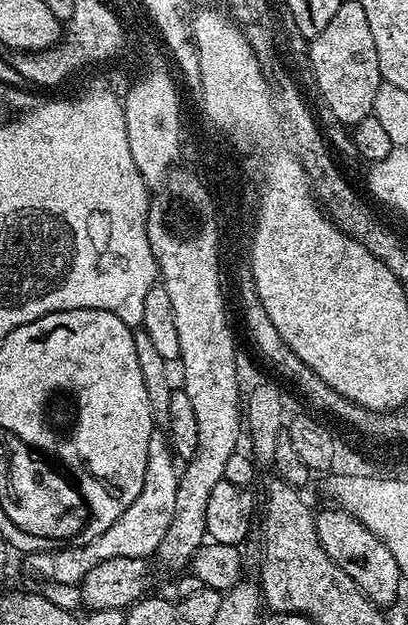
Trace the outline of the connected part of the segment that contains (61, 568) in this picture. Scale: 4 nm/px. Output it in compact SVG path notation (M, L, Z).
M153 430L142 493L134 497L134 505L130 505L130 509L126 509L126 513L122 513L122 517L118 517L118 521L114 521L114 525L110 525L110 529L106 529L106 533L102 533L94 541L83 545L64 545L50 551L31 552L27 556L29 569L40 581L79 584L86 573L102 561L110 561L114 557L142 559L155 556L162 537L166 537L170 517L174 517L174 500L178 493L179 480L178 460L167 434Z

